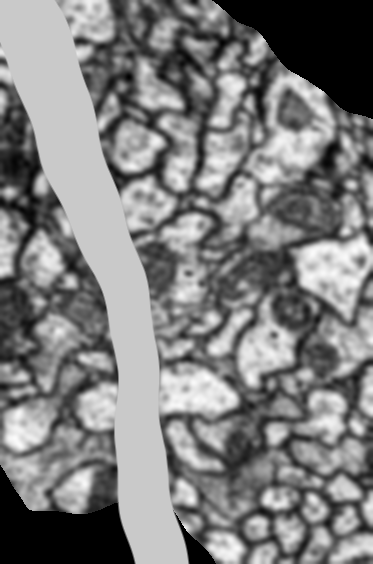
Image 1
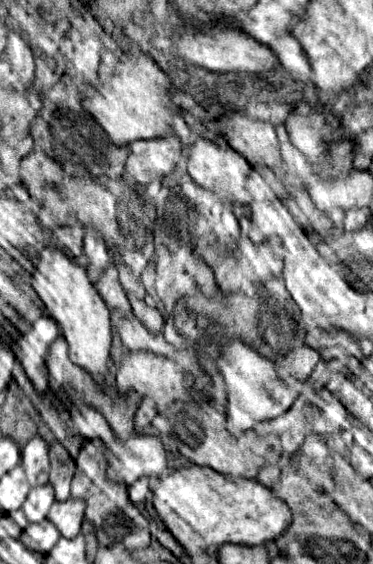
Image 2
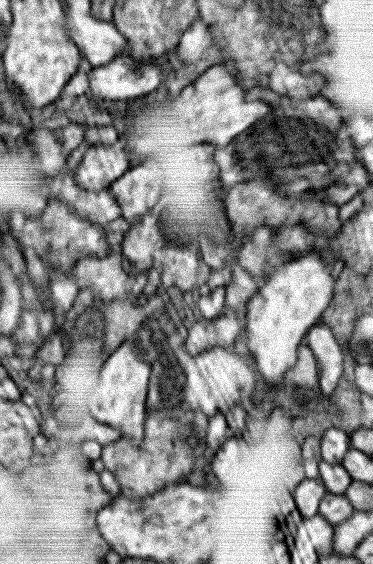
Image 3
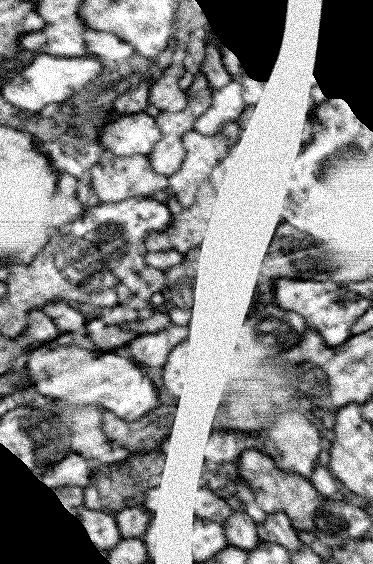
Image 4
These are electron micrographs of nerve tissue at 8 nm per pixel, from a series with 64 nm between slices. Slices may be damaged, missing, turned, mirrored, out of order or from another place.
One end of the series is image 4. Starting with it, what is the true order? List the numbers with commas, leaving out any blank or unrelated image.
4, 2, 1, 3

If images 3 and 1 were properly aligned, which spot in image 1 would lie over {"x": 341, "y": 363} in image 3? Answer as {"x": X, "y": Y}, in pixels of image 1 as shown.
{"x": 186, "y": 463}

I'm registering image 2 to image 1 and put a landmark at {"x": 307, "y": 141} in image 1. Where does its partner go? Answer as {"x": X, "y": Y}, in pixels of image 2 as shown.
{"x": 346, "y": 301}

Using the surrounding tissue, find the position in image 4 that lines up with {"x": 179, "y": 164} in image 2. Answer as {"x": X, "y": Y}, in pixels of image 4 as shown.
{"x": 91, "y": 198}

